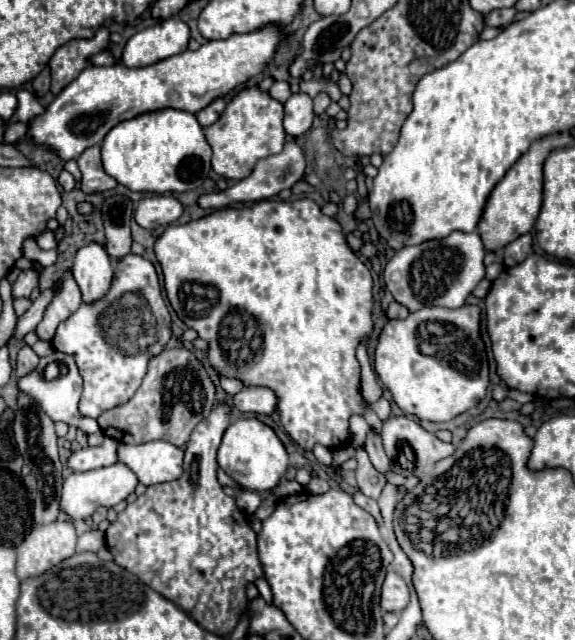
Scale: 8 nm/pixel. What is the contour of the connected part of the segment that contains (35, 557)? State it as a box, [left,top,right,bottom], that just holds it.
[16,520,76,580]

